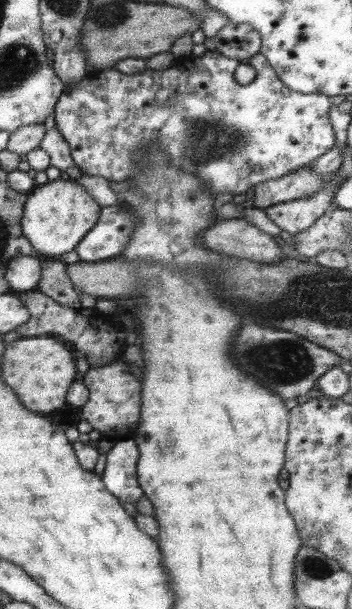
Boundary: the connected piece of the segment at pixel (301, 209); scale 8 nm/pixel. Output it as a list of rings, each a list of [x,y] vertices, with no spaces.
[[[328,181],[323,188],[309,198],[273,204],[263,209],[263,212],[280,230],[297,235],[312,226],[312,223],[326,210],[334,208],[330,204],[334,194],[335,184]]]

